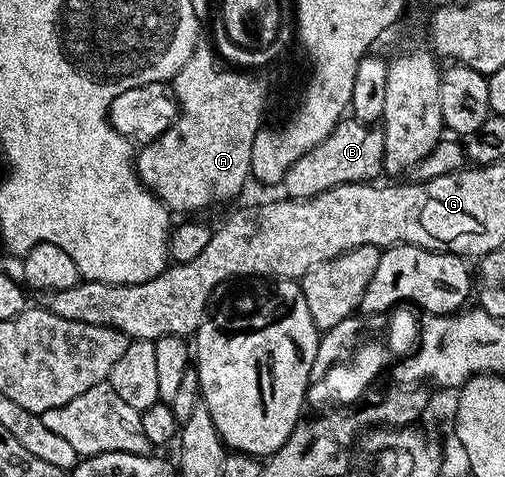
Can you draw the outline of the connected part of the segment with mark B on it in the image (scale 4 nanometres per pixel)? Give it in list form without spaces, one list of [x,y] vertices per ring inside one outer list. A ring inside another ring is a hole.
[[[345,117],[310,153],[298,157],[282,180],[283,194],[289,199],[312,199],[318,193],[347,183],[376,181],[384,169],[384,133],[379,126]]]

